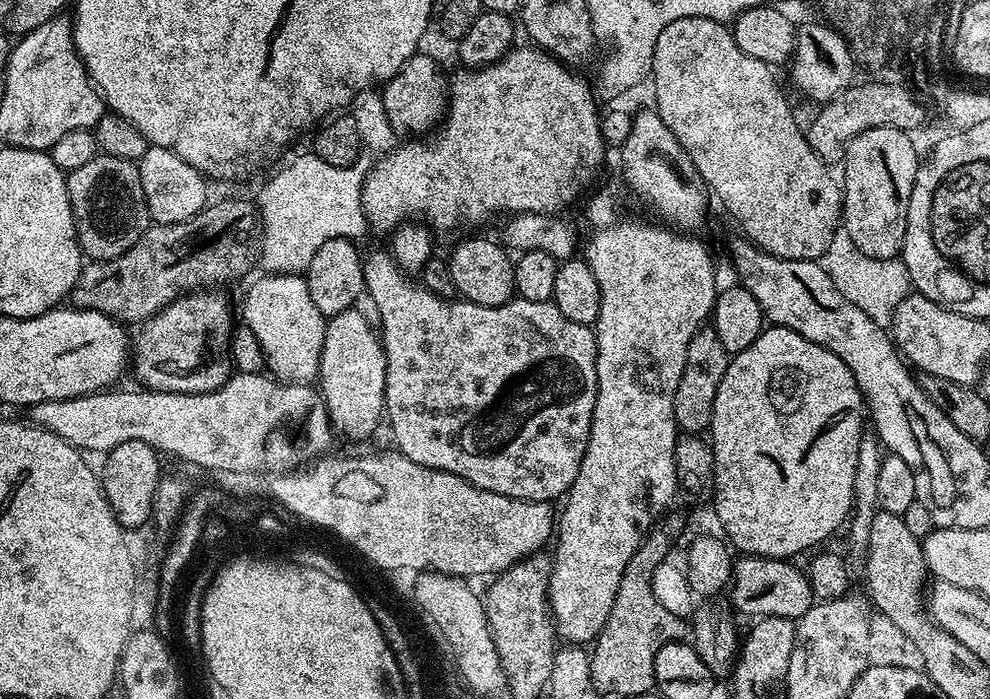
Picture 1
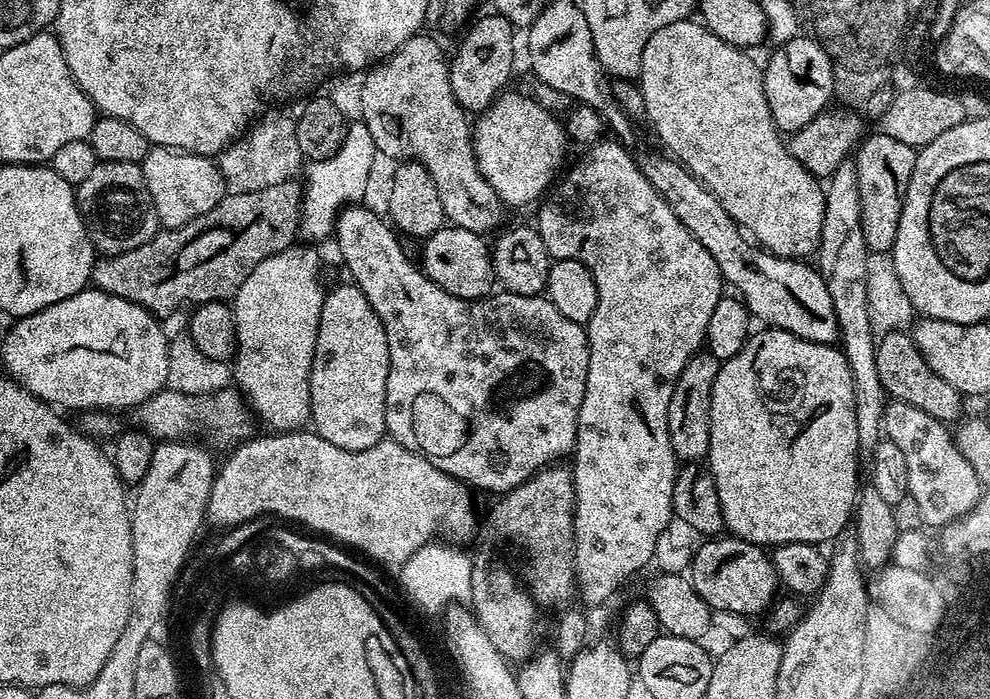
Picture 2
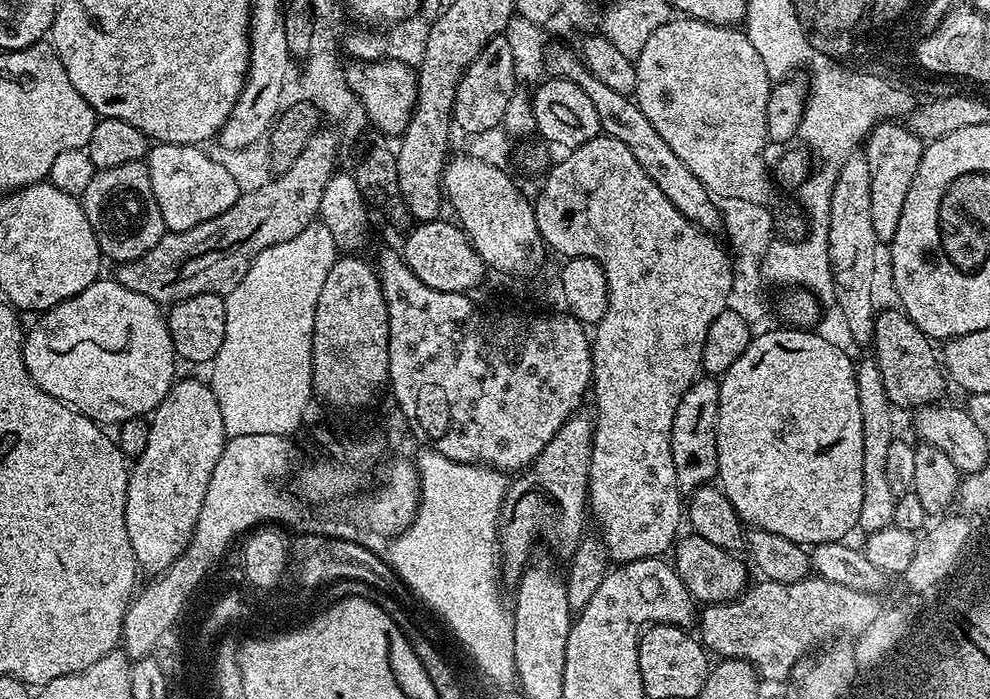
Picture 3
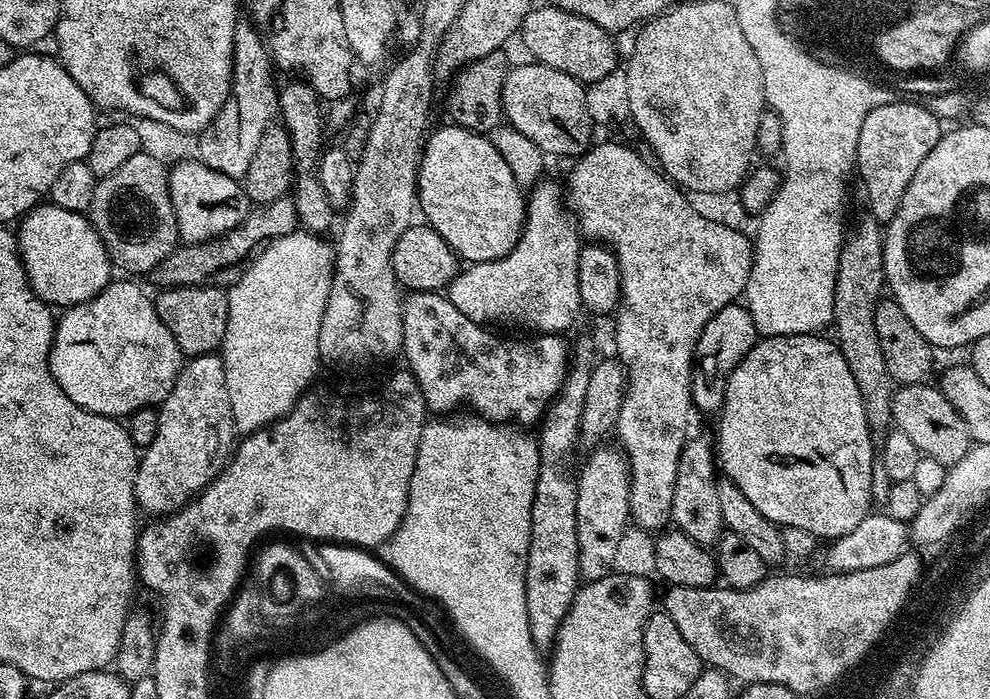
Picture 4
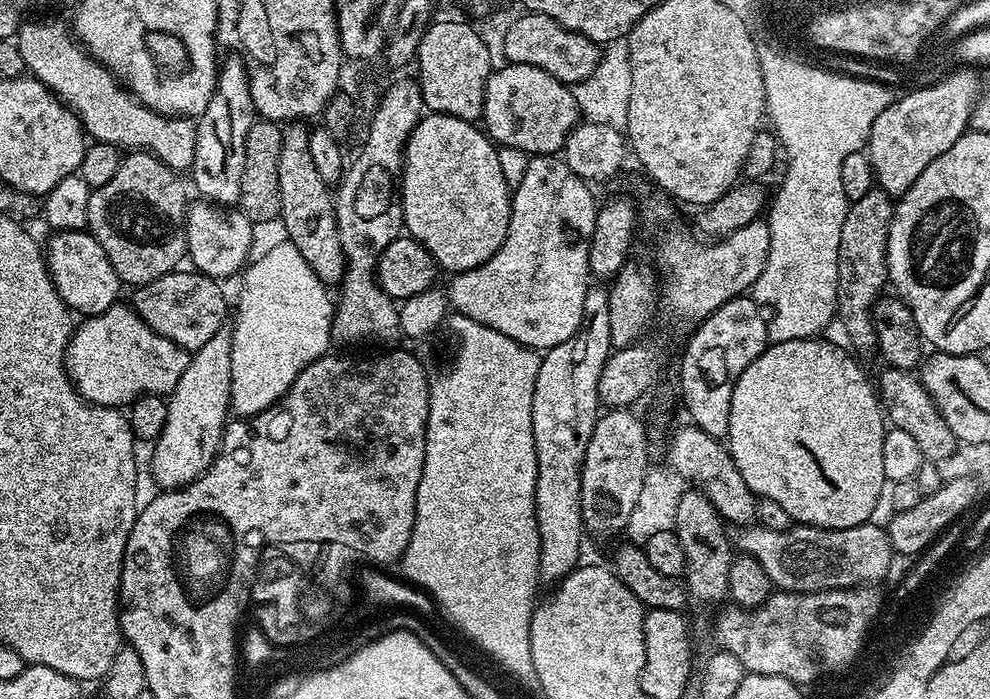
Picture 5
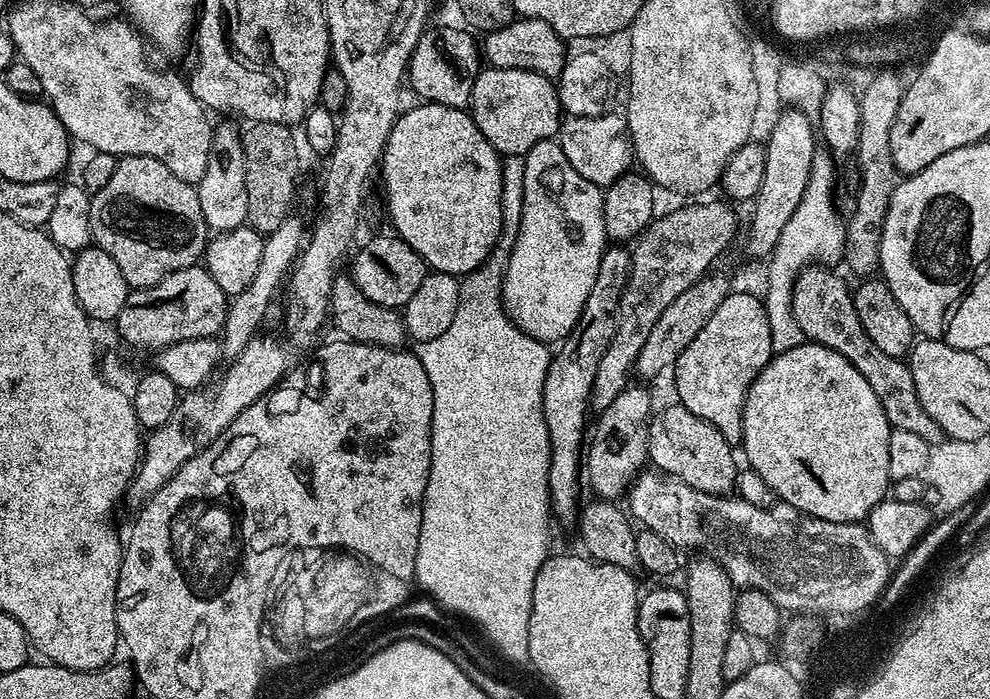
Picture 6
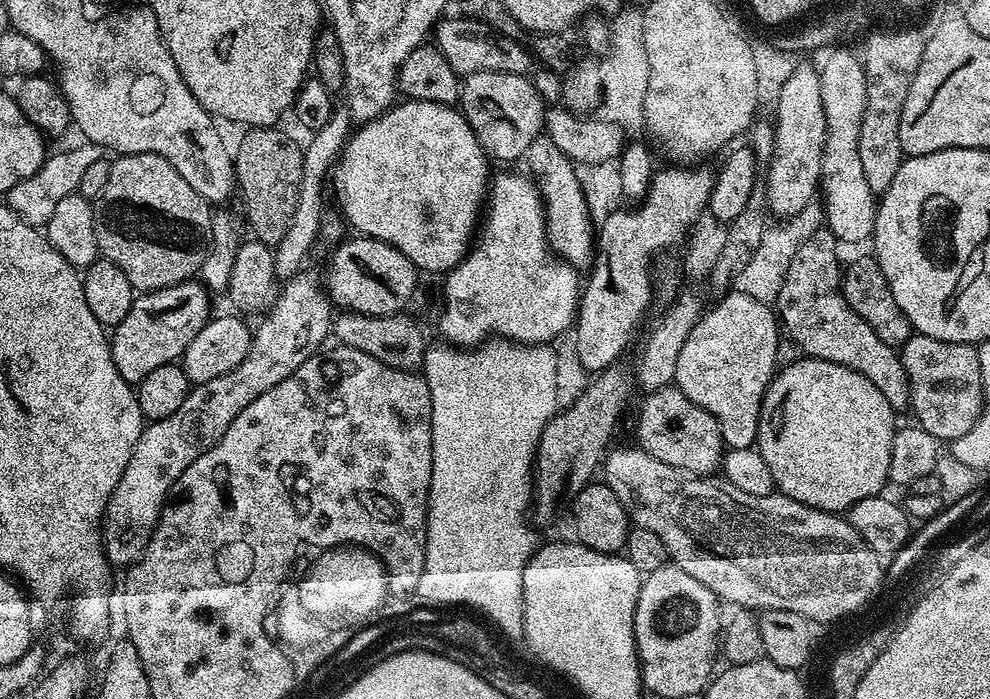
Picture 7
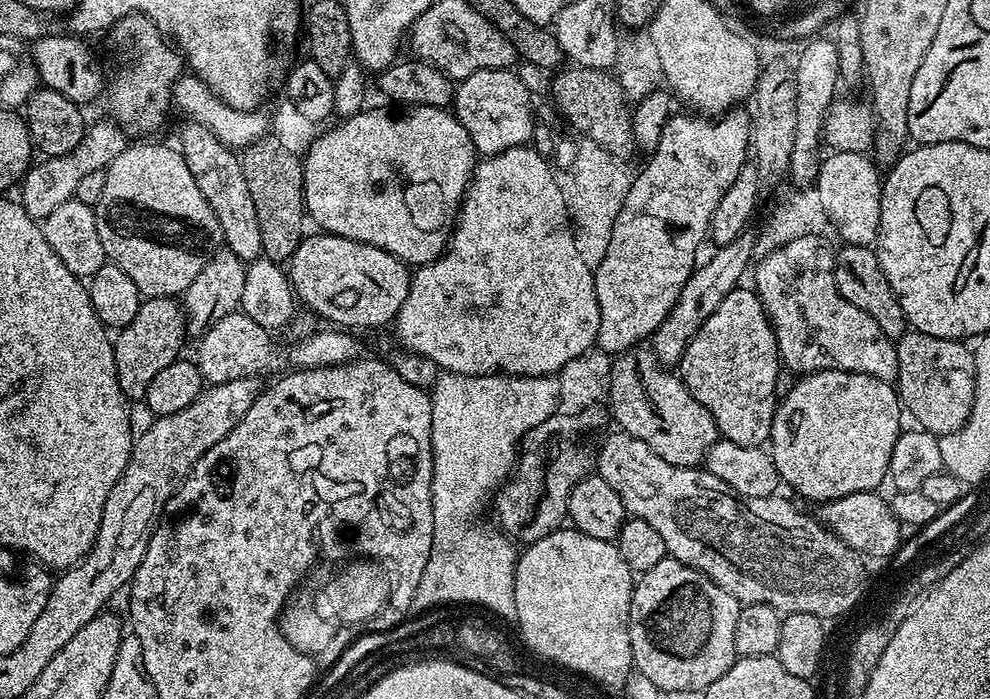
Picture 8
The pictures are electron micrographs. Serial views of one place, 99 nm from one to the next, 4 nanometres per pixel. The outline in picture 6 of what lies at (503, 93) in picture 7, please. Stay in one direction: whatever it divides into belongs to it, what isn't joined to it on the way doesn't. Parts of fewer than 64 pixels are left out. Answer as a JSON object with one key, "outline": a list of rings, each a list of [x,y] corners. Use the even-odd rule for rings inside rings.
{"outline":[[[481,67],[474,78],[472,99],[470,101],[472,121],[482,130],[486,142],[494,146],[501,157],[523,157],[535,143],[551,140],[559,133],[562,121],[562,109],[559,102],[557,85],[551,79],[530,70],[514,70],[513,68]]]}

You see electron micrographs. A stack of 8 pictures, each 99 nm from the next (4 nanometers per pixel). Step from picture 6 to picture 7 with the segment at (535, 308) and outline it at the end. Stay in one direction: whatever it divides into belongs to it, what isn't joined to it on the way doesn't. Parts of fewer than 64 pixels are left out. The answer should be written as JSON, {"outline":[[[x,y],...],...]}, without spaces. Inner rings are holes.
{"outline":[[[547,134],[534,138],[525,152],[524,160],[534,170],[537,188],[545,202],[545,228],[549,249],[565,263],[576,268],[582,268],[582,265],[585,267],[594,256],[594,221],[586,206],[575,165]]]}

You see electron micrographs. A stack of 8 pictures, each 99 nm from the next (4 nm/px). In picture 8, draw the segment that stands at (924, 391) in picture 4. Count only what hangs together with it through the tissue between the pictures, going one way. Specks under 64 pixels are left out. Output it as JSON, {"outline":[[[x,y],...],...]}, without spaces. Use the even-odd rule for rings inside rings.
{"outline":[[[822,236],[796,238],[784,247],[775,248],[767,253],[768,257],[757,263],[756,284],[754,291],[764,304],[768,320],[776,335],[776,345],[785,369],[795,374],[818,372],[821,368],[846,370],[858,374],[870,374],[882,382],[892,384],[898,374],[898,354],[893,340],[886,338],[878,327],[878,322],[866,314],[866,310],[858,310],[842,294],[836,285],[834,270],[836,269],[835,247],[831,248],[830,240]]]}

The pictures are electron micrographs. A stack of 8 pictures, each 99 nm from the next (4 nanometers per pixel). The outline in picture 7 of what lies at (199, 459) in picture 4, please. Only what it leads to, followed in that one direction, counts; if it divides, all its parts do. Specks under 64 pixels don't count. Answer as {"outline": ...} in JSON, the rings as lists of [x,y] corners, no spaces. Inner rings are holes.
{"outline":[[[333,107],[330,122],[326,122],[326,126],[322,126],[322,130],[314,133],[311,137],[312,141],[308,145],[306,143],[303,145],[302,182],[298,186],[298,202],[294,210],[294,218],[286,230],[286,234],[282,234],[280,241],[274,245],[272,253],[277,277],[287,278],[295,276],[297,272],[301,271],[305,267],[304,259],[312,252],[312,243],[315,242],[316,236],[318,240],[321,235],[322,217],[326,211],[326,205],[324,205],[326,181],[329,179],[332,169],[335,168],[340,153],[344,151],[353,124],[354,121],[347,107]]]}

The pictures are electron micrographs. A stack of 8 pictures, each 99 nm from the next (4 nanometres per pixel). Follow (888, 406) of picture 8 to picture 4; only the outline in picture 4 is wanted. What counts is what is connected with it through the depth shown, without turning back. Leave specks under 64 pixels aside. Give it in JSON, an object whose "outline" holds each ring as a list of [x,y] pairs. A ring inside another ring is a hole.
{"outline":[[[820,334],[810,336],[765,336],[757,339],[756,345],[738,362],[738,366],[728,376],[728,385],[724,391],[724,407],[718,413],[720,419],[720,448],[718,444],[718,464],[731,483],[736,484],[750,504],[762,514],[762,518],[770,518],[770,522],[784,527],[798,527],[806,530],[824,542],[837,540],[840,536],[850,534],[862,518],[870,514],[868,507],[873,507],[872,475],[878,463],[878,452],[872,449],[874,433],[868,424],[866,406],[862,402],[862,394],[858,390],[858,382],[854,382],[854,374],[850,374],[850,366],[841,354],[839,347],[831,339],[823,340]]]}

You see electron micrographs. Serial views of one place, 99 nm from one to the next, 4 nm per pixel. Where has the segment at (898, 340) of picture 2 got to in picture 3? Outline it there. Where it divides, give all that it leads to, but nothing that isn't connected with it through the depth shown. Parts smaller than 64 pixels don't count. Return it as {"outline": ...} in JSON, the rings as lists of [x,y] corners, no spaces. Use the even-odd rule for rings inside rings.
{"outline":[[[899,307],[877,311],[875,313],[875,332],[871,347],[876,347],[874,359],[882,370],[882,382],[886,385],[886,394],[897,409],[912,407],[919,410],[925,404],[943,401],[946,373],[941,357],[932,347],[933,341]]]}

